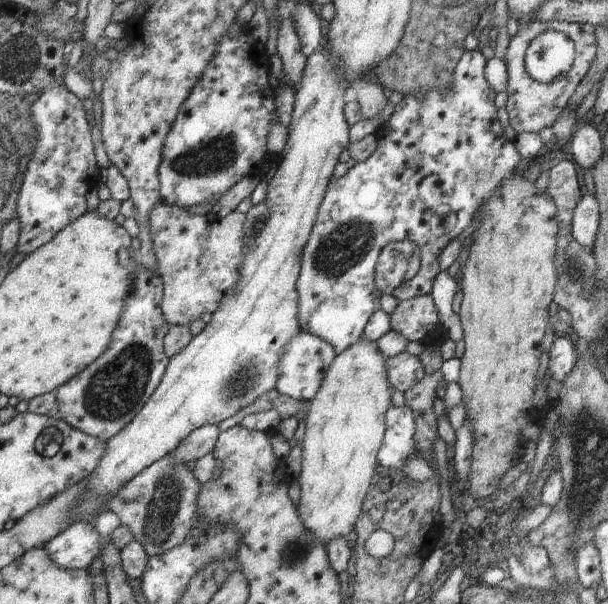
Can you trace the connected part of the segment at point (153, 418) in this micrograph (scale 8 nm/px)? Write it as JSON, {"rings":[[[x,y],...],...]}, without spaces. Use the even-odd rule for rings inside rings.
{"rings":[[[325,51],[321,54],[312,53],[307,57],[302,85],[295,93],[288,139],[280,152],[277,170],[267,183],[266,201],[250,207],[246,213],[242,271],[234,295],[224,297],[202,332],[194,336],[182,351],[169,358],[162,381],[140,413],[123,427],[118,435],[106,442],[104,457],[88,476],[84,495],[74,507],[76,515],[72,517],[72,521],[94,524],[100,505],[106,503],[110,495],[114,495],[122,485],[134,479],[149,465],[174,451],[192,431],[203,425],[220,425],[222,421],[234,417],[238,411],[252,405],[256,400],[265,399],[266,393],[276,389],[275,379],[278,379],[278,361],[282,349],[294,335],[300,333],[296,281],[300,277],[302,250],[310,239],[319,205],[324,201],[324,193],[332,179],[334,167],[338,165],[340,153],[349,144],[349,125],[344,115],[346,83],[336,69],[338,65],[334,63],[334,59],[326,57]]]}

